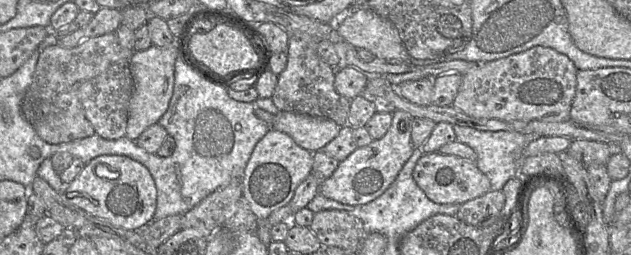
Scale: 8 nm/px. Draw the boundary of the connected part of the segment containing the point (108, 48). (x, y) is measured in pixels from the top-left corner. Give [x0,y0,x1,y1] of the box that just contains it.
[29,33,133,144]

